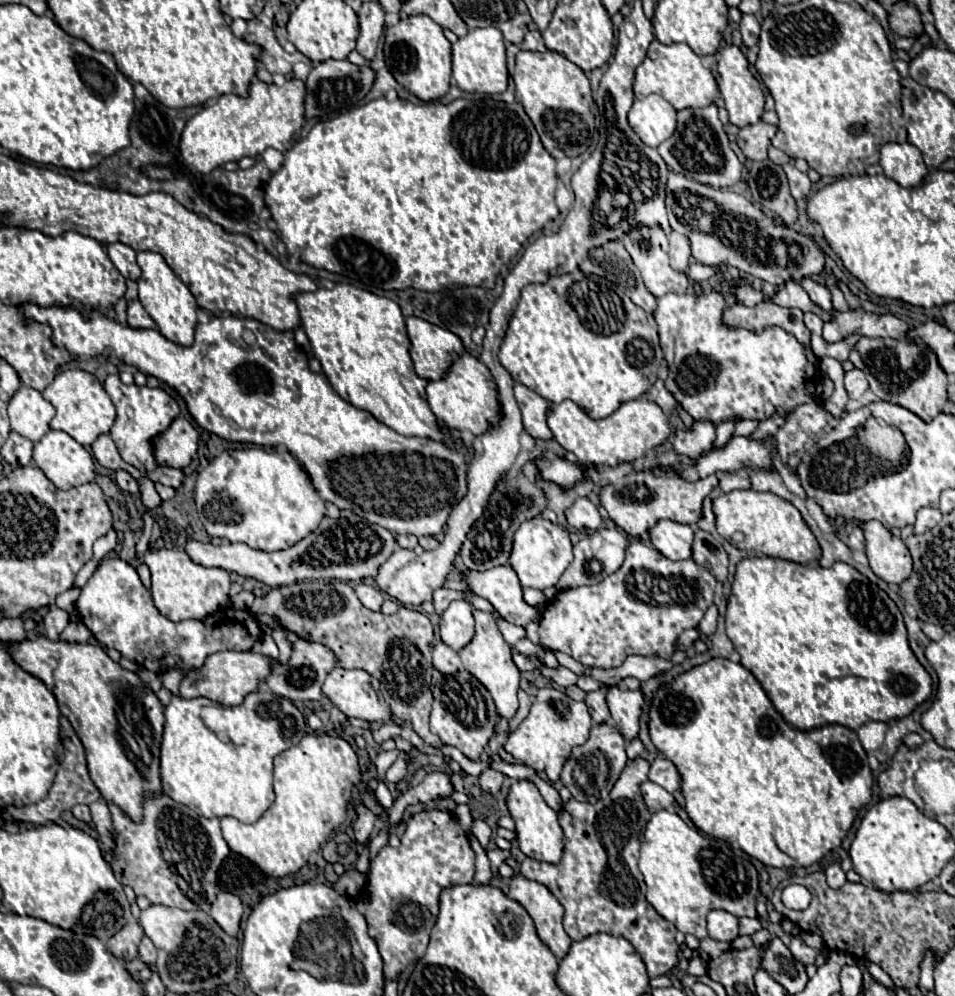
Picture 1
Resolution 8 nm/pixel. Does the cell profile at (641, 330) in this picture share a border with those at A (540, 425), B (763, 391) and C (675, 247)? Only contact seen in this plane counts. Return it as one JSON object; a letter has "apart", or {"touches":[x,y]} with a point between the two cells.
{"A":{"touches":[534,391]},"B":{"touches":[657,328]},"C":"apart"}

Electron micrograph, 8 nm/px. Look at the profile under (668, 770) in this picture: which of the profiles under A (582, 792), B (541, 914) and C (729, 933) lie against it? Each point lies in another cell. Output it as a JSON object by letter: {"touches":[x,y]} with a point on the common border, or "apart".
{"A":"apart","B":"apart","C":"apart"}

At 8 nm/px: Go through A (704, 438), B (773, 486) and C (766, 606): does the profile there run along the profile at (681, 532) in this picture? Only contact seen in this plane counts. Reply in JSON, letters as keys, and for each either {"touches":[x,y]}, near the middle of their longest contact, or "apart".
{"A":"apart","B":"apart","C":"apart"}

